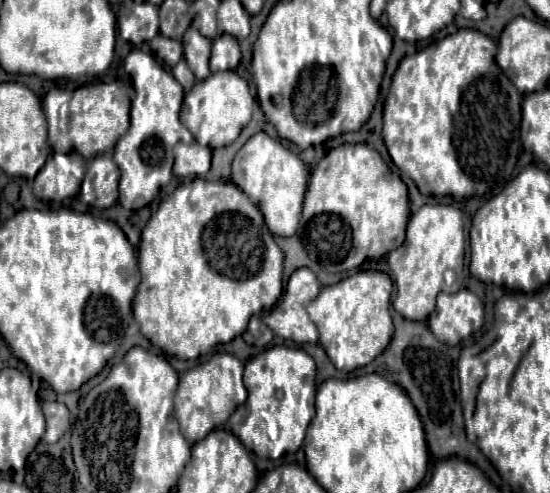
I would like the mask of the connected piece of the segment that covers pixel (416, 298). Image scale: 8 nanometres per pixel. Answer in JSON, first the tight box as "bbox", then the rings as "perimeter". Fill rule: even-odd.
{"bbox":[387,205,465,321],"perimeter":[[[423,205],[417,213],[413,213],[407,225],[407,237],[403,245],[387,255],[387,263],[397,285],[397,299],[393,301],[395,311],[411,321],[427,321],[427,317],[435,309],[437,293],[441,291],[453,293],[461,287],[463,253],[465,253],[463,213],[457,207]],[[447,269],[455,271],[457,275],[451,287],[445,285],[443,277]]]}

